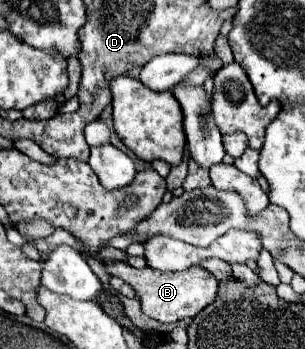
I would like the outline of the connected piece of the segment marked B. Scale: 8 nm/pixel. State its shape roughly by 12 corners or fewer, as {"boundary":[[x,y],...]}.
{"boundary":[[109,260],[141,310],[163,324],[193,318],[217,296],[201,266],[137,270]]}

